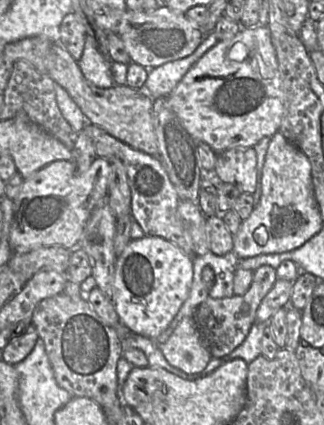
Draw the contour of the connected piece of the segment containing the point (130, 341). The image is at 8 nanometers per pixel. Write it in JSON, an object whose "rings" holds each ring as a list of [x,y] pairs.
{"rings":[[[129,331],[129,334],[126,335],[121,340],[121,342],[124,350],[129,348],[137,348],[142,350],[148,359],[149,366],[152,368],[165,369],[168,372],[171,372],[172,374],[175,374],[186,380],[201,378],[201,372],[195,374],[187,374],[171,366],[164,357],[155,339],[151,339],[149,337]]]}

